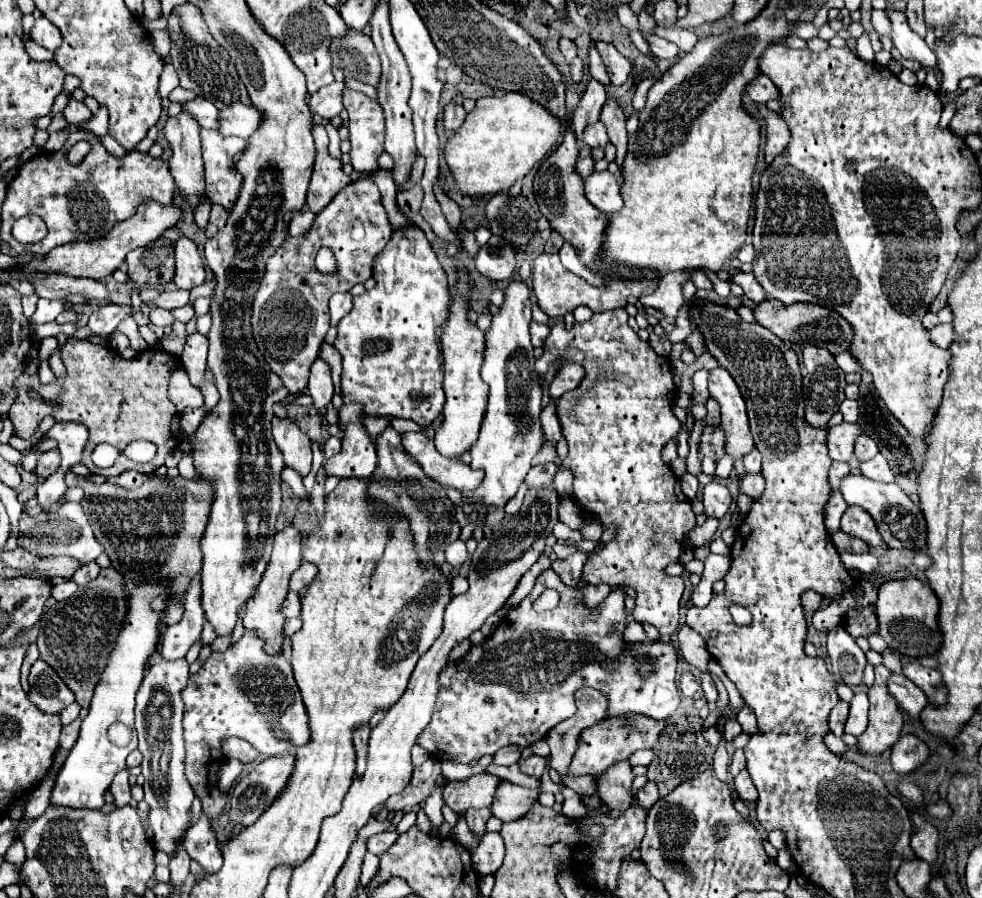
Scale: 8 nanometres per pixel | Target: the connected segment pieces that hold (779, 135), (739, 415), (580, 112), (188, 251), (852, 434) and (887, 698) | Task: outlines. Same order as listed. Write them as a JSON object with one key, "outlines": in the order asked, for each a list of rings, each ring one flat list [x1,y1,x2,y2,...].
{"outlines":[[[766,105,756,107,766,121,766,147,764,147,766,163,772,163,772,159,780,155,780,151,784,151,784,147,788,145,788,125,784,123,784,119,780,119,778,113,770,111]],[[719,366,709,372,708,391,720,405,720,426,726,431,726,453,730,457,744,457,752,451,754,441,748,429,748,415,742,393,732,376]],[[590,79,588,81,588,87,578,103,578,107,574,109,572,113,572,129,576,133,576,137,580,139,580,133,584,133,584,129,592,123,598,121,598,115,602,111,602,105,606,103,608,95,606,95,606,87,596,81,596,79]],[[188,237,176,241,176,273,174,285,178,289,194,289,206,281,206,265,198,253,198,247]],[[840,423,836,427,830,427,828,437,826,437,830,459,848,461,854,453,856,435,862,435,860,425,856,425,856,423]],[[876,665,874,673,876,681,868,691,870,723,856,743,858,753,866,757,876,757,882,755,886,749,890,749,898,741,904,723,896,699,892,699,892,695,888,695,886,689,888,675,892,673,884,665]]]}

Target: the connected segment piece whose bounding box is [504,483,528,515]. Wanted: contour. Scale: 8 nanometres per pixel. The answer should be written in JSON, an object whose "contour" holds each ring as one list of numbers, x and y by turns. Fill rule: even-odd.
{"contour":[[526,483,520,485,516,495,505,505,506,515,515,515,520,511,528,486]]}

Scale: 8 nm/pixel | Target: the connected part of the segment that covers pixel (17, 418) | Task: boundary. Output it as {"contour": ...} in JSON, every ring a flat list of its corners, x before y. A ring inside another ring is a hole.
{"contour":[[68,337,66,343,60,347,60,357,64,361,64,367,66,367,66,377,64,379,54,379,52,383,44,385,40,383,38,377,34,375,28,375,28,373,22,373,20,377,16,377,14,381,14,391,18,393,18,399,14,401,14,405,10,407,8,411,8,417,10,421,14,423,14,431,20,439,30,439,34,435,34,431,38,429,38,423,46,417,46,415,52,415,56,417,56,421,60,419,80,419,80,423,84,423,88,429,90,429,90,441,88,441,88,447,84,449,84,459,82,463,92,469,94,473,100,473,100,475,116,475,116,465,112,469,96,469,90,455,94,451,94,447,98,443,110,443,118,449,124,449,130,441,134,439,146,439,146,441,152,441,154,445,158,445,158,453,154,457,154,467,160,467,164,465,164,457,174,451,180,441,182,441,182,431,180,431,180,413,178,409,170,403,168,399,168,379,170,379,170,373,172,369,176,367,178,359,168,355,164,349,158,349,158,347,150,347,146,349,144,353,140,353,136,359,128,361,128,359,122,359,112,347,102,347,102,345,94,345,90,343,88,339,76,339,76,337],[32,387,34,391,38,391,42,395,40,401,32,401,26,393,26,389]]}

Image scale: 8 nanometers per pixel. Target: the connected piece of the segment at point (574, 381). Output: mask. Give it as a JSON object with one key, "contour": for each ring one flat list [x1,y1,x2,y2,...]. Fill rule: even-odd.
{"contour":[[564,363,554,381,550,383,550,399,560,399,564,393,576,389,580,385,580,381,584,379,584,367,578,363]]}

